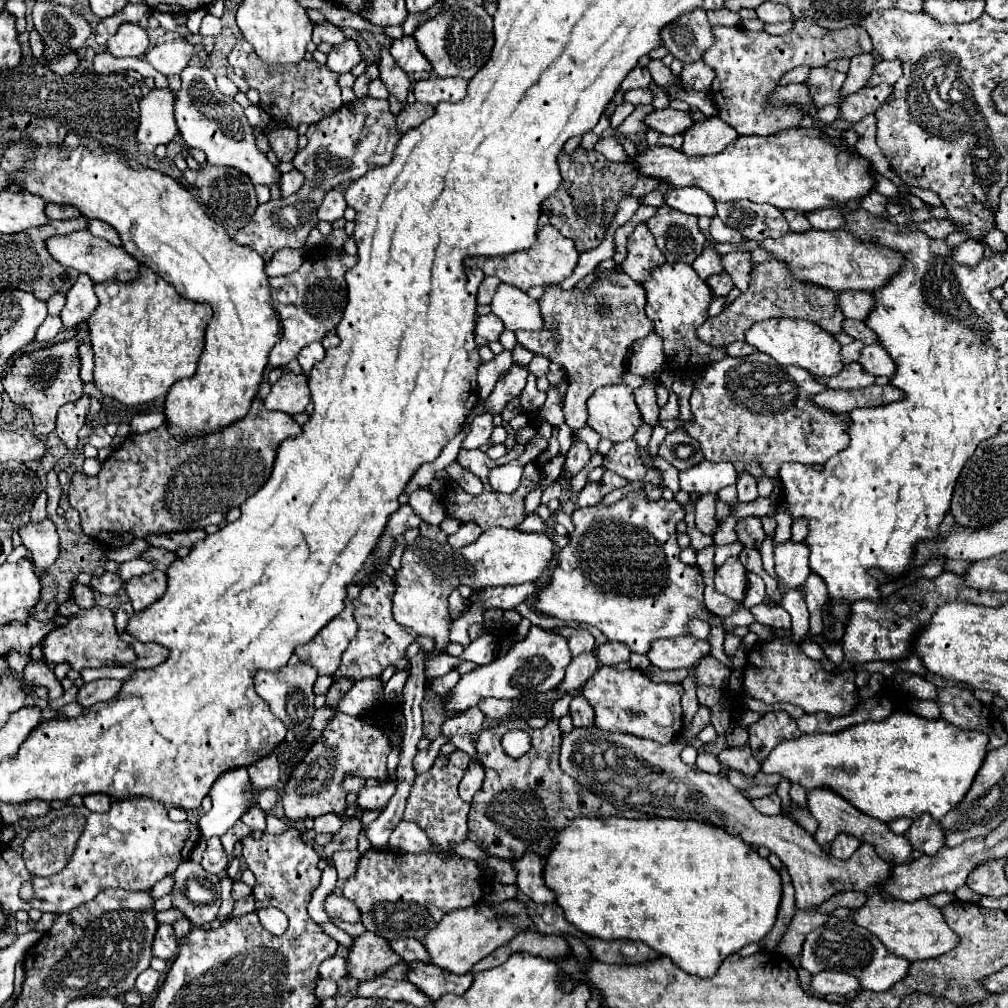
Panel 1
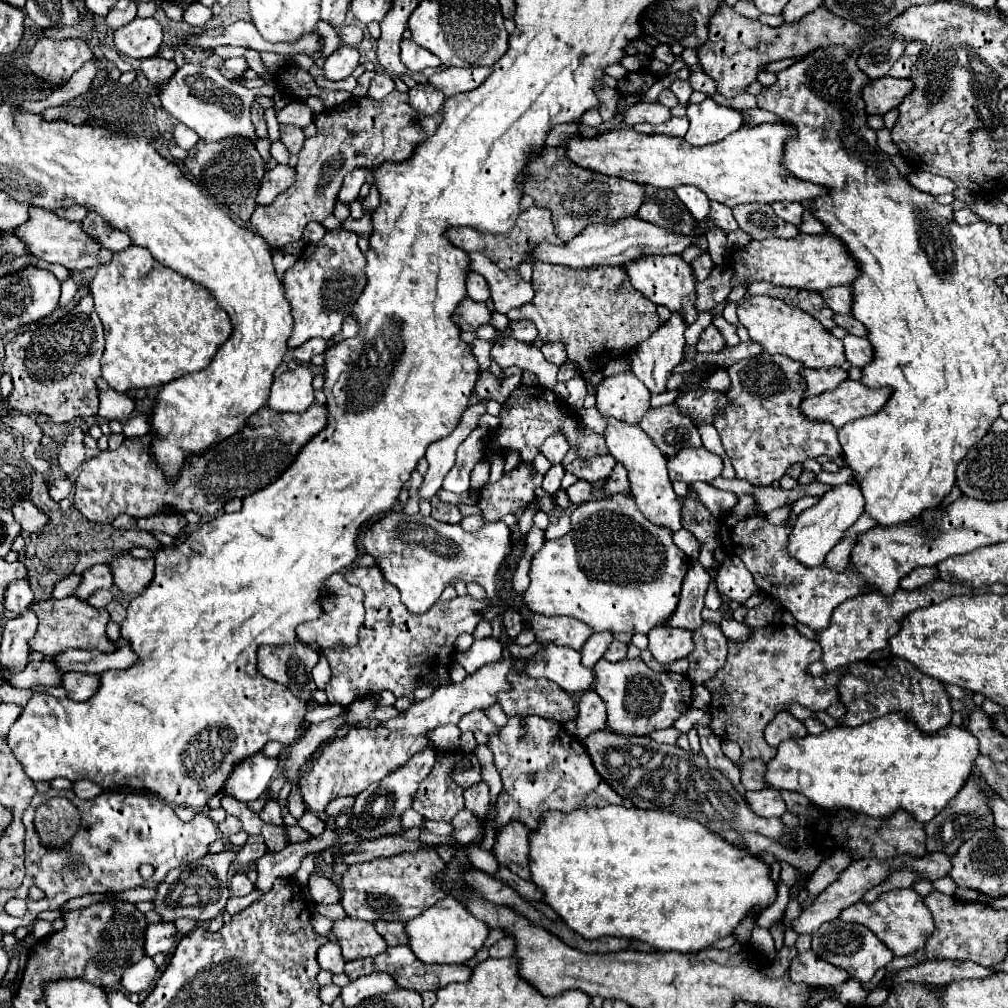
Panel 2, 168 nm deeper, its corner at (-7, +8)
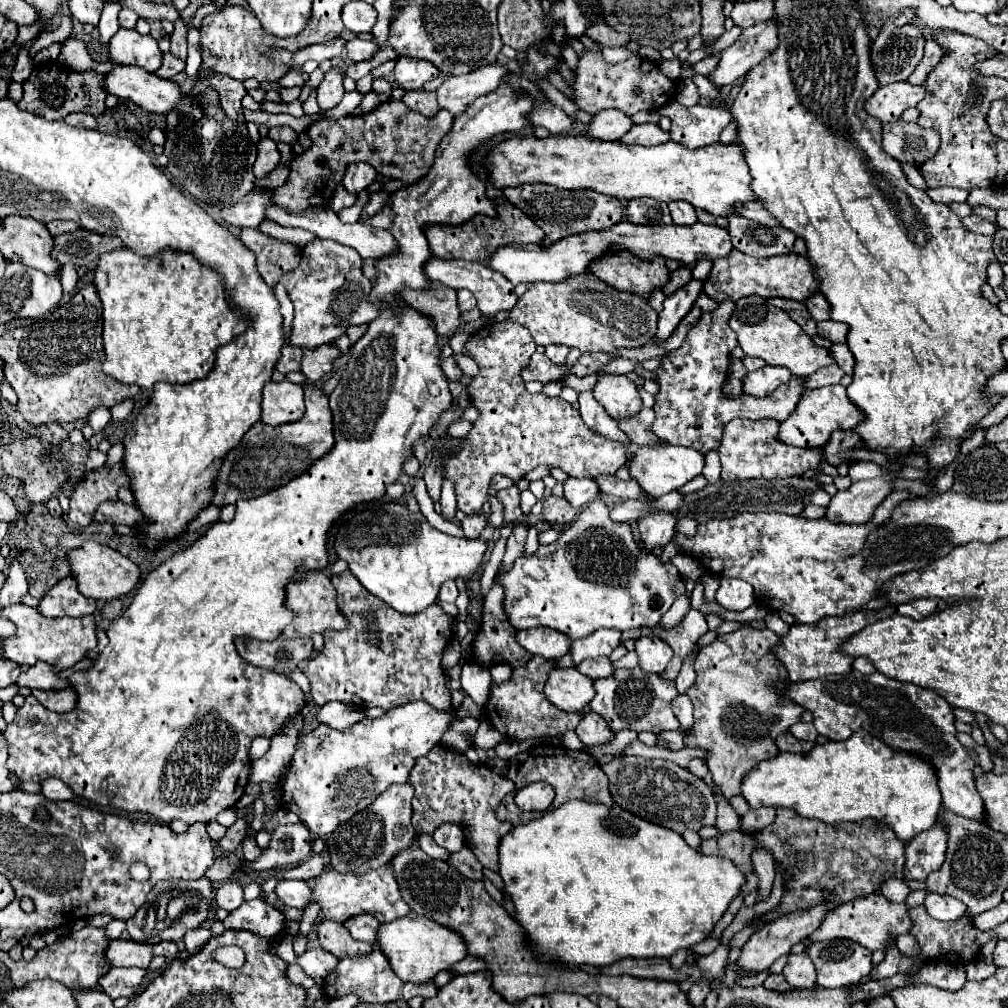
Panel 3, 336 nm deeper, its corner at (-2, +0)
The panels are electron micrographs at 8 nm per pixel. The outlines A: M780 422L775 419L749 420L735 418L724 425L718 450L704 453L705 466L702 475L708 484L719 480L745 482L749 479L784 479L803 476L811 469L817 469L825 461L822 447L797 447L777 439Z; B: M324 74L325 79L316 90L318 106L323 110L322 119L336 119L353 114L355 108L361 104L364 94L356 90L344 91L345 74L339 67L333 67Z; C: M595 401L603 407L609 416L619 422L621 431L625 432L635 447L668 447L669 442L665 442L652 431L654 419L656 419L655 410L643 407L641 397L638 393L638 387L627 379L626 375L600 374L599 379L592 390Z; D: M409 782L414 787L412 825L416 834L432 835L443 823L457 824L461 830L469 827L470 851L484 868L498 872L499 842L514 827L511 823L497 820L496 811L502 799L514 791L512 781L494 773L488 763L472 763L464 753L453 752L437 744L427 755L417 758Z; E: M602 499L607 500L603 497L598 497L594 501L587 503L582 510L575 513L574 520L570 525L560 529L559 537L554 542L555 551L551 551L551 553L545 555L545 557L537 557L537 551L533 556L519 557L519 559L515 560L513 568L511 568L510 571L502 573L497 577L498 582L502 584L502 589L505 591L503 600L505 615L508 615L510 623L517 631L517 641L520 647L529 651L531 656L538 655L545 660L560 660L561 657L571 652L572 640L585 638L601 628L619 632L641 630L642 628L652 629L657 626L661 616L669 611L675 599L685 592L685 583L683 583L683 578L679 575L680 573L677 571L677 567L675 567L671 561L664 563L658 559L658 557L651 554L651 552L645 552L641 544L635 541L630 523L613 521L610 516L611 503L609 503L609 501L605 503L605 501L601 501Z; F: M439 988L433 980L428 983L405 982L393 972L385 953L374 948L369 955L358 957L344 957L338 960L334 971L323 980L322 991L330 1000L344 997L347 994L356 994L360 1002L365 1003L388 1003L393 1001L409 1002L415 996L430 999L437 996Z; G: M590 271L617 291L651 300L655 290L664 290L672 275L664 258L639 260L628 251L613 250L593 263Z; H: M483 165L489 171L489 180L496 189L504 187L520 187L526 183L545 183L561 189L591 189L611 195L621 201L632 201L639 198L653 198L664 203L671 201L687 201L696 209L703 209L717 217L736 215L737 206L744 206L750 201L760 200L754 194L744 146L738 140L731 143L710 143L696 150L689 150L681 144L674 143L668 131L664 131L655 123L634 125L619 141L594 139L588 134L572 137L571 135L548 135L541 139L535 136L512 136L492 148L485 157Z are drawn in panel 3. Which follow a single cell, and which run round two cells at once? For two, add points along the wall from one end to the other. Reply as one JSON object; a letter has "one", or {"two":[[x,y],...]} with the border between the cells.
{"A":{"two":[[718,450],[720,465],[721,479]]},"B":{"two":[[345,91],[337,104],[323,111]]},"C":{"two":[[643,407],[634,417],[619,422]]},"D":"one","E":{"two":[[517,632],[524,628],[546,626],[561,630],[571,640]]},"F":"one","G":"one","H":{"two":[[672,140],[651,146],[638,143],[627,144],[620,141]]}}

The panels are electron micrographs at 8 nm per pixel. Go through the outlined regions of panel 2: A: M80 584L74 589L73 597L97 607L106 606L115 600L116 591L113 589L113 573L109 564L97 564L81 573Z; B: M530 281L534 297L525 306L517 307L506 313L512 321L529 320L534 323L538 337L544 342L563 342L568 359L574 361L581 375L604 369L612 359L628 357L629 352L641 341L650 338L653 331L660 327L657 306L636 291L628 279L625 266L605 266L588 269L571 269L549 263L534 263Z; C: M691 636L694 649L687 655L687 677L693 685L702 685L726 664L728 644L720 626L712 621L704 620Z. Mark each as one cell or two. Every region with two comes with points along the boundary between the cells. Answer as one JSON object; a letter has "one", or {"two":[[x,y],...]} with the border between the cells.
{"A":{"two":[[112,589],[99,588],[88,601]]},"B":"one","C":"one"}

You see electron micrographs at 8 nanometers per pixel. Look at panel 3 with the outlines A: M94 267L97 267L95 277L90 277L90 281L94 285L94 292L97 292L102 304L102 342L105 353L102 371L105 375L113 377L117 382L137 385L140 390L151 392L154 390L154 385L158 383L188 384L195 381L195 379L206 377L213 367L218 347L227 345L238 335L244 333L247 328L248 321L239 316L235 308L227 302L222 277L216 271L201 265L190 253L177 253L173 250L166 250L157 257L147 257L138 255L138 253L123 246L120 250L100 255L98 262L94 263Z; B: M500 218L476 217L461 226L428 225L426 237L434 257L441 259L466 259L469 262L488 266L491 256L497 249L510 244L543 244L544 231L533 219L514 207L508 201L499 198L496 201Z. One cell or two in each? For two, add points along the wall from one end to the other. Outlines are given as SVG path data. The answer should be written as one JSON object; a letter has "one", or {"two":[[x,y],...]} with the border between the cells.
{"A":"one","B":"one"}

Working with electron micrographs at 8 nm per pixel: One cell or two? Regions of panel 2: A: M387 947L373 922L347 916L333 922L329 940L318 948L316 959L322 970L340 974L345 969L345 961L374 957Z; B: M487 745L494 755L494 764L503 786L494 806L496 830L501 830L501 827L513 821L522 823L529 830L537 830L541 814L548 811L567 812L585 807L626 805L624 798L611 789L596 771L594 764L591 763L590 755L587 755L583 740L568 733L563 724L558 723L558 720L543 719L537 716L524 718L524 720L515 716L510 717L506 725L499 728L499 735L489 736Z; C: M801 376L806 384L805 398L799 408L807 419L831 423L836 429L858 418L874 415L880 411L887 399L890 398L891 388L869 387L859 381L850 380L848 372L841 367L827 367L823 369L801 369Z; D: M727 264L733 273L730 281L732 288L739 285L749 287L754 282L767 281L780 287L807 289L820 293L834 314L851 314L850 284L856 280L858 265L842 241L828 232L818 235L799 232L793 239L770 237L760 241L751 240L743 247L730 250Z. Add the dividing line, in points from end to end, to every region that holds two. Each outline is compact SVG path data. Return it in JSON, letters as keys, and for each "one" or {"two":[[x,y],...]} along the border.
{"A":{"two":[[330,937],[338,944],[341,955],[345,960]]},"B":"one","C":{"two":[[847,378],[844,378],[831,390],[825,390],[805,398]]},"D":{"two":[[849,286],[830,286],[819,292]]}}

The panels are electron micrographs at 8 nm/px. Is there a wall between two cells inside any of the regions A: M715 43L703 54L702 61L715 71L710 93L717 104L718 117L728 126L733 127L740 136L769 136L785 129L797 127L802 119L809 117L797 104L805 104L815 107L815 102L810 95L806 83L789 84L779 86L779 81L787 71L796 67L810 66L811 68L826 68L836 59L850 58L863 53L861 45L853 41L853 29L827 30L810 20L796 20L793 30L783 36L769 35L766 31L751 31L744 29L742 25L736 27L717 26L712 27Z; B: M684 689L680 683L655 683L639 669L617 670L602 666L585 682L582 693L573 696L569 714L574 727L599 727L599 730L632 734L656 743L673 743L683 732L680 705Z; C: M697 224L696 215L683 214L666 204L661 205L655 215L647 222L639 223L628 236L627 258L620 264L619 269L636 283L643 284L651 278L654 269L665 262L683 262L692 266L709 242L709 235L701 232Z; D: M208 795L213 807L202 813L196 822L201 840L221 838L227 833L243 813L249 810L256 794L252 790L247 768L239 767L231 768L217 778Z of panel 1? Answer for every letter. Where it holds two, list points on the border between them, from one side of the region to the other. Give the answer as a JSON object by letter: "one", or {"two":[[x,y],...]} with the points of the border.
{"A":{"two":[[778,85],[768,95],[768,98],[774,104],[778,105],[785,102],[798,103]]},"B":{"two":[[582,693],[592,706],[594,723]]},"C":{"two":[[646,222],[648,230],[666,261]]},"D":"one"}

